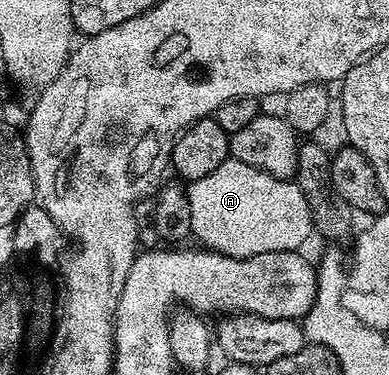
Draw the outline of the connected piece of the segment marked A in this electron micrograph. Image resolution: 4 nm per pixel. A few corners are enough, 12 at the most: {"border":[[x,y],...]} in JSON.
{"border":[[236,158],[186,187],[192,235],[246,259],[315,234],[297,182]]}

